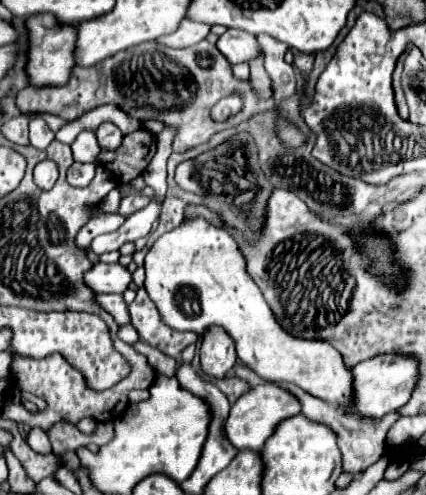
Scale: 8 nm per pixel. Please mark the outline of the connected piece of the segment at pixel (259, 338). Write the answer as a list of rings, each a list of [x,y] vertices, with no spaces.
[[[204,217],[182,221],[176,229],[158,237],[146,255],[146,291],[156,301],[164,323],[178,331],[204,333],[210,325],[220,325],[236,343],[238,359],[258,377],[272,383],[294,383],[308,395],[336,405],[342,413],[370,419],[354,407],[354,375],[342,355],[320,339],[294,337],[280,327],[258,285],[246,271],[246,259],[236,239],[208,223]]]

